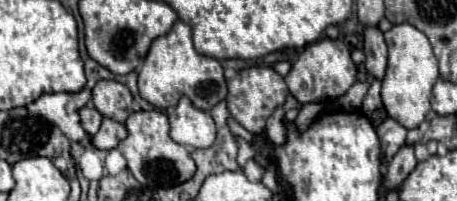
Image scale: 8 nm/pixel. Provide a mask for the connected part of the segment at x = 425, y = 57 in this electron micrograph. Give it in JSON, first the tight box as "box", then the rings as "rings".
{"box":[380,24,440,130],"rings":[[[398,24],[392,30],[388,30],[384,36],[388,44],[388,68],[380,92],[382,104],[390,118],[394,118],[406,130],[412,130],[418,128],[426,120],[426,114],[432,110],[430,96],[432,96],[432,86],[440,76],[438,62],[432,54],[428,38],[410,24]]]}

